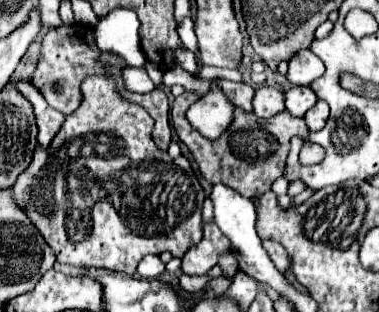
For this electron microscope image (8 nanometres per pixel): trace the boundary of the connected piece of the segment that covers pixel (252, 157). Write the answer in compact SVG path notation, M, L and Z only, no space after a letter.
M189 91L175 97L173 107L171 107L171 115L173 115L171 121L175 127L177 139L189 147L189 151L193 153L193 157L201 169L201 175L211 185L223 183L223 185L235 189L239 195L249 197L249 199L269 191L271 183L283 175L291 137L309 135L305 121L299 117L291 117L289 111L281 111L281 113L273 115L271 119L259 119L255 113L245 113L243 109L237 107L233 125L221 135L221 139L209 141L209 139L203 139L185 119L187 107L191 103L195 103L197 99L199 99L199 95L189 93Z

